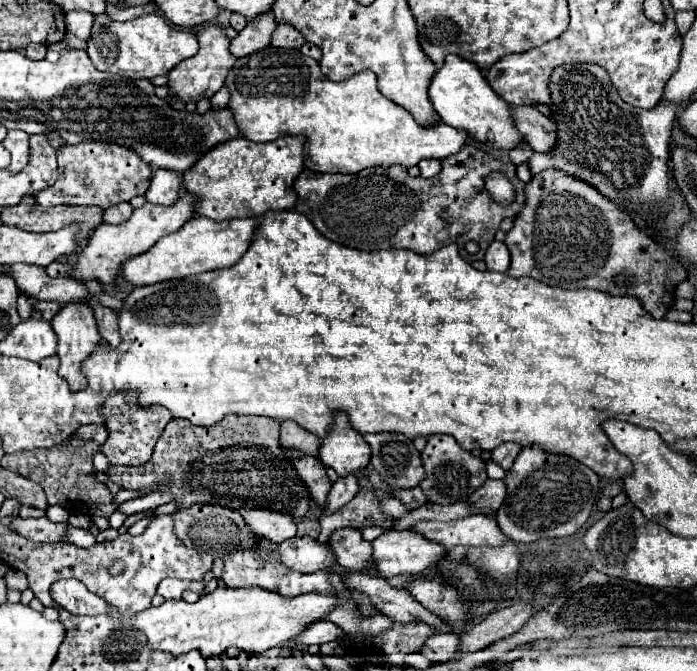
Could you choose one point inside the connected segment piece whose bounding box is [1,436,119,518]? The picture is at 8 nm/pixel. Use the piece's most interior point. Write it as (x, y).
(66, 472)

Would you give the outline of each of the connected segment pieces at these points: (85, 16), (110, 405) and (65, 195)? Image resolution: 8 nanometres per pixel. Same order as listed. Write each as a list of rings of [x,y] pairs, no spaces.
[[[71,10],[65,14],[65,24],[67,30],[75,36],[79,36],[81,40],[87,40],[91,36],[91,26],[93,26],[93,14],[83,12],[83,10]]]
[[[123,390],[123,392],[117,392],[115,396],[109,396],[101,406],[101,416],[109,432],[105,444],[101,446],[101,452],[107,456],[109,464],[125,464],[125,466],[141,466],[149,462],[159,434],[163,434],[165,424],[173,420],[167,408],[141,406],[137,402],[137,394],[131,390]]]
[[[81,142],[75,146],[61,146],[57,150],[59,162],[59,178],[57,182],[35,194],[39,206],[55,206],[55,204],[75,204],[75,206],[99,206],[111,208],[121,202],[129,202],[137,192],[143,196],[151,184],[153,170],[145,160],[119,144],[111,142]]]

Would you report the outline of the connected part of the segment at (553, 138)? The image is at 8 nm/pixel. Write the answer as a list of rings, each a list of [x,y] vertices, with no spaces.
[[[511,106],[515,126],[523,132],[529,146],[535,152],[551,152],[557,144],[557,128],[555,124],[543,116],[539,110],[531,106]]]

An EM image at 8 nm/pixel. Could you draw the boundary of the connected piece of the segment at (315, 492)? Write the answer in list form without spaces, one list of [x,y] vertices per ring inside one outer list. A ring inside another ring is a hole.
[[[303,456],[303,458],[297,458],[297,462],[293,462],[293,468],[297,470],[299,480],[307,486],[309,496],[319,506],[325,506],[325,500],[327,500],[327,494],[331,488],[331,482],[325,474],[325,466],[321,462],[317,462],[317,458]]]

